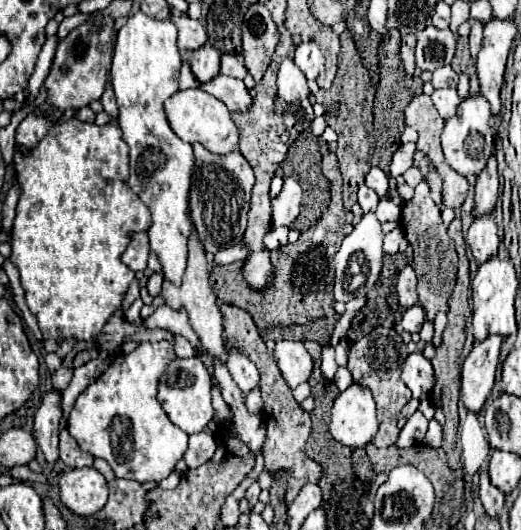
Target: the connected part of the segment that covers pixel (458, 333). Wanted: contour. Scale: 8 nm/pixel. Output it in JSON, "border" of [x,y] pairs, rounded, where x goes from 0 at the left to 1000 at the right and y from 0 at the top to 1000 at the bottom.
{"border":[[[873,398],[873,413],[862,425],[862,447],[873,455],[873,470],[881,481],[881,515],[877,515],[877,538],[873,549],[862,564],[862,587],[858,587],[858,617],[850,625],[850,647],[839,658],[831,685],[835,696],[835,730],[827,738],[827,757],[835,768],[846,768],[858,794],[850,802],[850,847],[862,858],[862,877],[877,889],[885,885],[885,855],[877,849],[877,813],[881,802],[879,757],[885,730],[885,662],[893,651],[893,606],[896,606],[896,591],[900,587],[900,492],[896,492],[896,477],[893,477],[893,451],[885,440],[885,398]]]}

